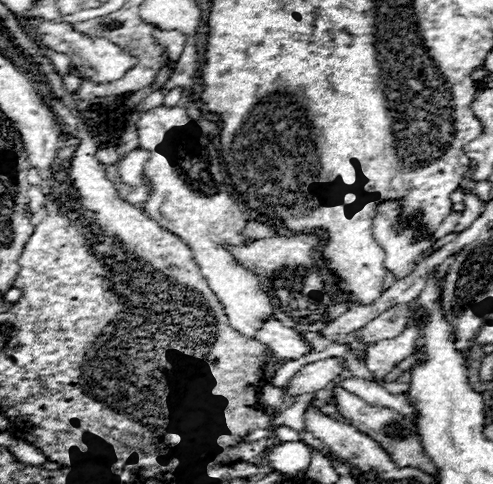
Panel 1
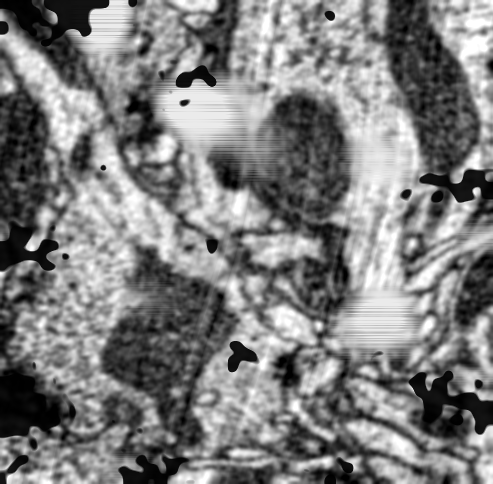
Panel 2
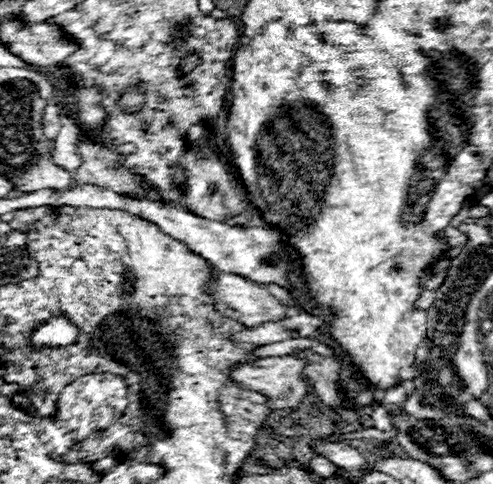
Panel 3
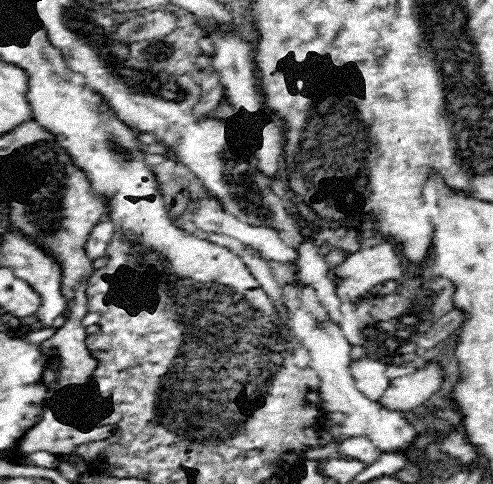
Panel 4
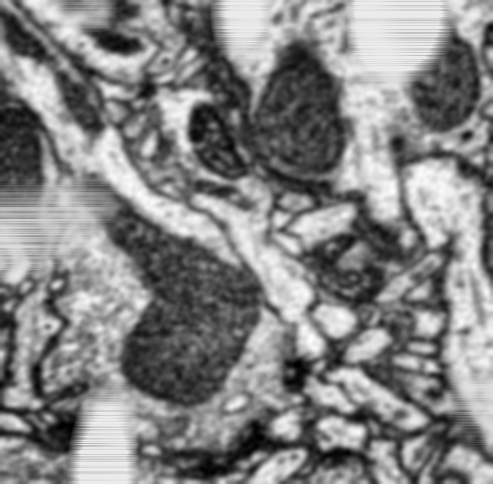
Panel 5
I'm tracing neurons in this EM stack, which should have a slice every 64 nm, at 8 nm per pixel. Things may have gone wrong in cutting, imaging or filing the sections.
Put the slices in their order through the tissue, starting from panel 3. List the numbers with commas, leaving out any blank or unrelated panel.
3, 2, 1, 5, 4

